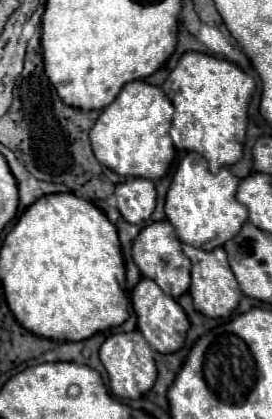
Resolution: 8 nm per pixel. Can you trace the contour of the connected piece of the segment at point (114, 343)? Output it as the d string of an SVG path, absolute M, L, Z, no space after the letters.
M139 330L133 332L117 332L111 334L99 348L99 358L109 374L109 386L111 392L119 398L129 398L129 400L137 400L141 398L145 392L151 390L151 386L155 384L157 378L157 368L155 368L155 360L153 360L153 350L149 348L149 344L145 342L143 334Z

